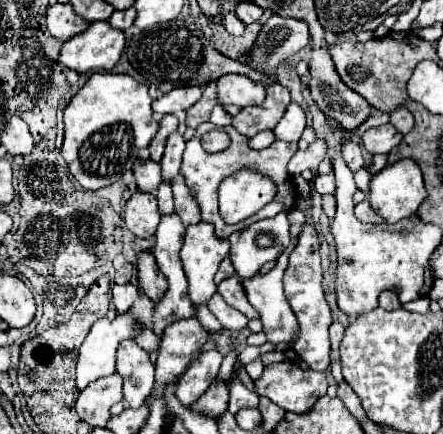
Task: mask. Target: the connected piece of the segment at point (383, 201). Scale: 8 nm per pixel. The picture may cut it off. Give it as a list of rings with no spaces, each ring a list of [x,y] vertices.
[[[401,159],[395,165],[389,165],[381,173],[371,177],[367,201],[371,203],[373,211],[385,219],[385,223],[397,223],[409,215],[415,215],[419,205],[425,201],[425,195],[427,193],[421,169],[417,167],[417,163],[413,163],[413,159]]]

